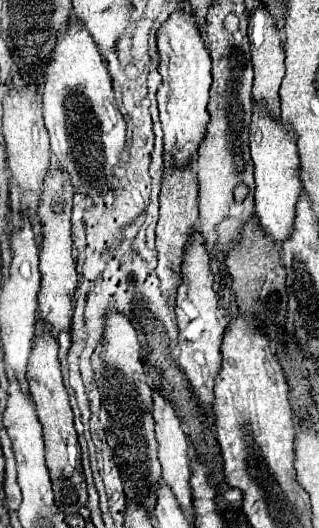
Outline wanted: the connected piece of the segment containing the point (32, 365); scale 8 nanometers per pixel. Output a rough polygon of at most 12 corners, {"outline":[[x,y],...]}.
{"outline":[[38,330],[28,388],[56,504],[86,486],[58,348]]}

